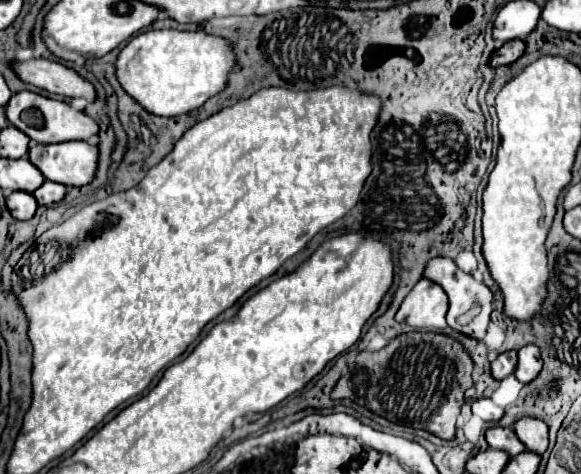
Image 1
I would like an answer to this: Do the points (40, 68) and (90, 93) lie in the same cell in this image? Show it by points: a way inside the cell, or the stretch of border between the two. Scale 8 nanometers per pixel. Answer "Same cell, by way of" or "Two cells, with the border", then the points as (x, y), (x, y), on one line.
Same cell, by way of (65, 77)

